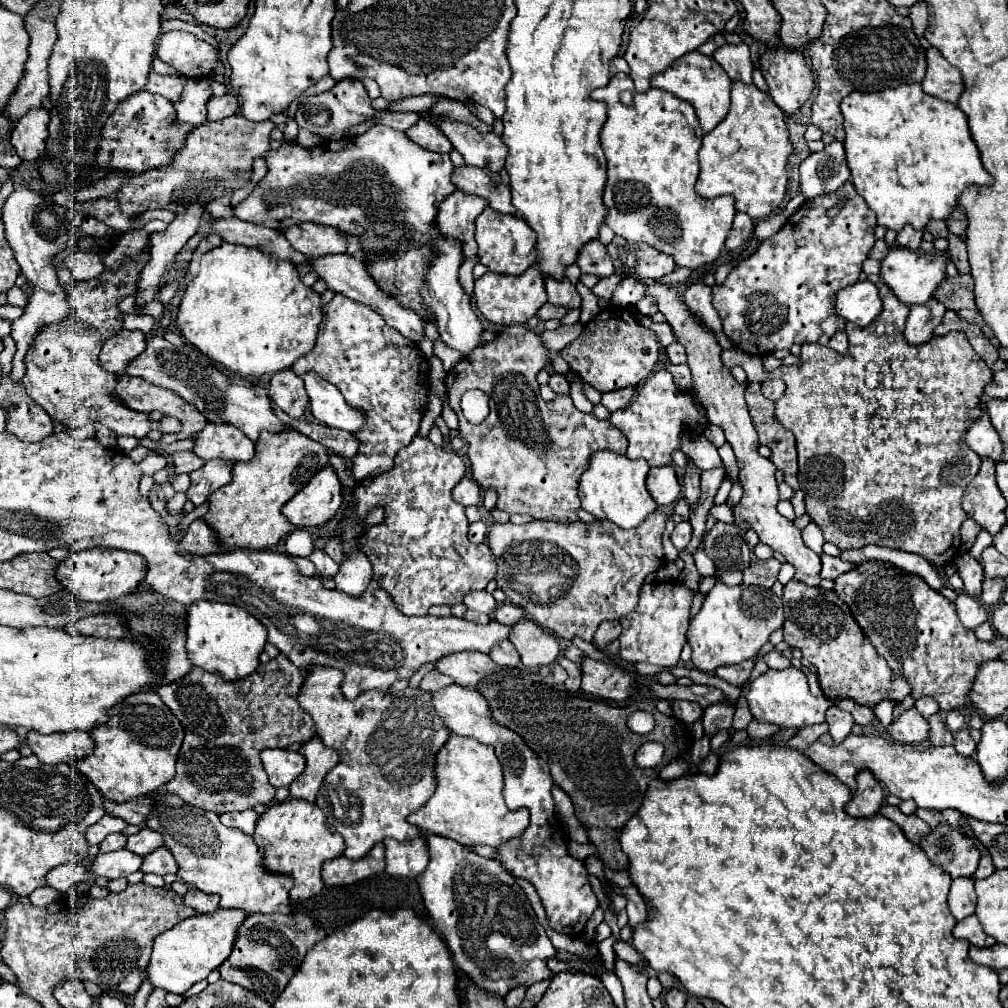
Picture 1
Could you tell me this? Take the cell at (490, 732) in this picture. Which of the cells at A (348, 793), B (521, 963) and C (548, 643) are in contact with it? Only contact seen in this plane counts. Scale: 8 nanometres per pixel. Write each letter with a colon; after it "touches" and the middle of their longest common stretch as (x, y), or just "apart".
A: touches (437, 714)
B: touches (503, 868)
C: apart

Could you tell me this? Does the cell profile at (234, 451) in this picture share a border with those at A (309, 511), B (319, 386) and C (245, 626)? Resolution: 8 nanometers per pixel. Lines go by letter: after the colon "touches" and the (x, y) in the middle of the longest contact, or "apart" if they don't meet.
A: apart
B: apart
C: apart

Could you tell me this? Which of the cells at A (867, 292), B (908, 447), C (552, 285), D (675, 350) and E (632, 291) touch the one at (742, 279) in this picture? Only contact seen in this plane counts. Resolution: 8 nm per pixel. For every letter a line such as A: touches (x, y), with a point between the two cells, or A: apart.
A: touches (835, 298)
B: touches (830, 347)
C: apart
D: apart
E: apart

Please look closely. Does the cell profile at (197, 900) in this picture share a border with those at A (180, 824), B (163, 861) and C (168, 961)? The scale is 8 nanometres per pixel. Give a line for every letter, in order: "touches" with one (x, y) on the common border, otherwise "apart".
A: touches (207, 893)
B: apart
C: touches (207, 914)

